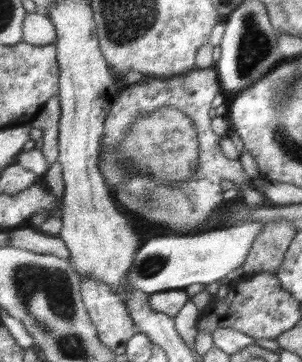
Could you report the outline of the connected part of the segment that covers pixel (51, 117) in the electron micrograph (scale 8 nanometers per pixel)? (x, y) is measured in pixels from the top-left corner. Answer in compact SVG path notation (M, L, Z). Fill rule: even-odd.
M59 97L49 98L43 108L31 120L31 128L39 127L43 131L43 147L41 152L45 156L45 162L51 165L58 160L58 122L60 119L61 109Z

